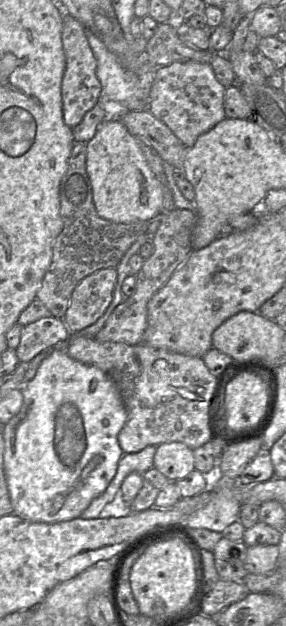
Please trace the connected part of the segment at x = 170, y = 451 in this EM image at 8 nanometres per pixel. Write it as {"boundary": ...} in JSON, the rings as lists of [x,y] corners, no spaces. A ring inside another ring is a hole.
{"boundary":[[[182,442],[163,443],[157,446],[154,467],[170,481],[183,479],[195,470],[194,449]]]}

